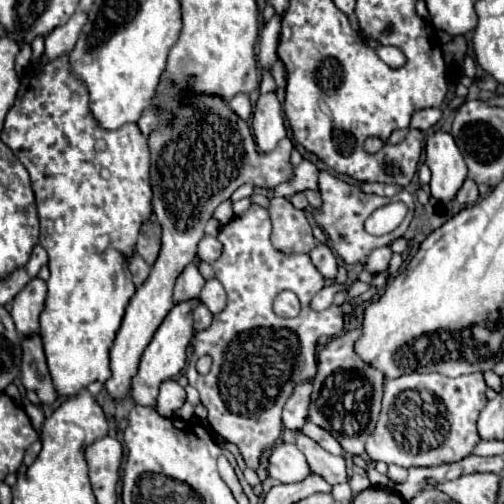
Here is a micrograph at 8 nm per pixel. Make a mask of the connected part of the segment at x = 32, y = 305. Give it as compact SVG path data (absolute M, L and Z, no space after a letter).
M35 276L13 298L11 316L13 316L17 332L21 336L27 336L31 332L39 332L39 314L43 312L45 296L47 296L47 284L45 284L45 280Z

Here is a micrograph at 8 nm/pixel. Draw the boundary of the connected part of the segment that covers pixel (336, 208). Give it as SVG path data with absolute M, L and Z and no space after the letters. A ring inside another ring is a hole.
M323 170L319 174L319 192L321 192L323 204L321 204L321 208L313 210L315 222L327 232L329 242L331 242L331 248L343 258L345 264L351 264L351 266L365 264L367 258L369 258L369 254L371 254L371 250L375 250L379 246L389 246L395 238L403 236L405 230L407 230L407 226L409 226L409 222L411 222L411 218L413 218L415 202L413 202L413 196L405 188L397 196L393 196L393 198L381 198L377 194L365 194L359 186L351 186L351 184L347 184L347 182L339 180L333 174L329 174L329 172ZM397 200L399 202L405 202L407 208L409 208L409 212L407 212L405 220L401 222L401 226L397 230L385 234L385 236L371 236L371 234L367 234L363 224L371 216L371 212L377 210L377 208L381 208L381 206L385 206L385 204L389 204L389 202L397 202Z

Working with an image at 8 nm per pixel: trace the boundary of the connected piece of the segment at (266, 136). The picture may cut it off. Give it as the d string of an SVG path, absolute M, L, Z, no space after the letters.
M275 92L261 94L257 100L257 108L253 112L253 134L261 152L271 152L277 142L285 136L283 112Z

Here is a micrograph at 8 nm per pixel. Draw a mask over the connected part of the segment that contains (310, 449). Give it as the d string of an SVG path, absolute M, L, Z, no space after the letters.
M295 430L295 446L305 454L309 468L323 476L331 486L339 482L347 482L347 470L345 470L345 458L333 456L325 448L317 446L309 436L305 436L301 430Z

